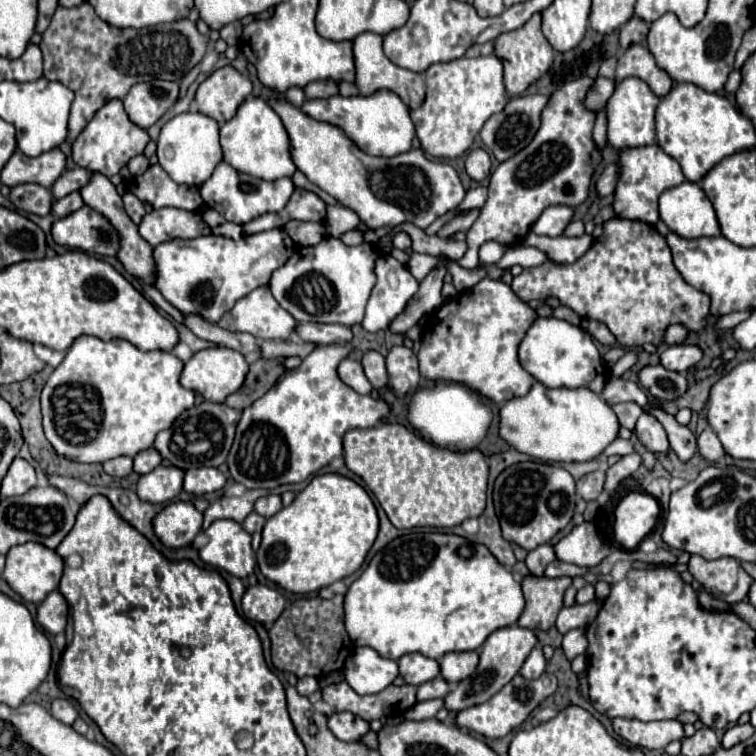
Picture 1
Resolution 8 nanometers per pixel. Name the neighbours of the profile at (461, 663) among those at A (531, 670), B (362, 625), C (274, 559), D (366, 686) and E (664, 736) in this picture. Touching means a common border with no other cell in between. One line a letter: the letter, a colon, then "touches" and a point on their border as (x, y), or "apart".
A: apart
B: touches (458, 651)
C: apart
D: apart
E: apart

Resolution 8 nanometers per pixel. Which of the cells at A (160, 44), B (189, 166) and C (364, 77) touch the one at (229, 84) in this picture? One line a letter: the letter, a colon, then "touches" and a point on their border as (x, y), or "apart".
A: apart
B: touches (207, 116)
C: apart

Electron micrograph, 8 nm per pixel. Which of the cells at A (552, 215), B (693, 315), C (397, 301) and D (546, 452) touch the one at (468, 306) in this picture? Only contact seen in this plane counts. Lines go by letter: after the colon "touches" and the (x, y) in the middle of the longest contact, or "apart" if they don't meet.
A: apart
B: touches (517, 294)
C: apart
D: touches (519, 396)

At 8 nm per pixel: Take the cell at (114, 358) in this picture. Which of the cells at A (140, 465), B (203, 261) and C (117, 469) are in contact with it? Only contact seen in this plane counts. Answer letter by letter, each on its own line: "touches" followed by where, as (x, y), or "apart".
A: touches (142, 450)
B: apart
C: touches (117, 456)

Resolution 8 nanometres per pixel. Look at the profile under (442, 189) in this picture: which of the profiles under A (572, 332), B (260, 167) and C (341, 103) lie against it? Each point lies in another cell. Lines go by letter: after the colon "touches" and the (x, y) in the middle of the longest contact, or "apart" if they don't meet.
A: apart
B: touches (285, 130)
C: touches (350, 136)

